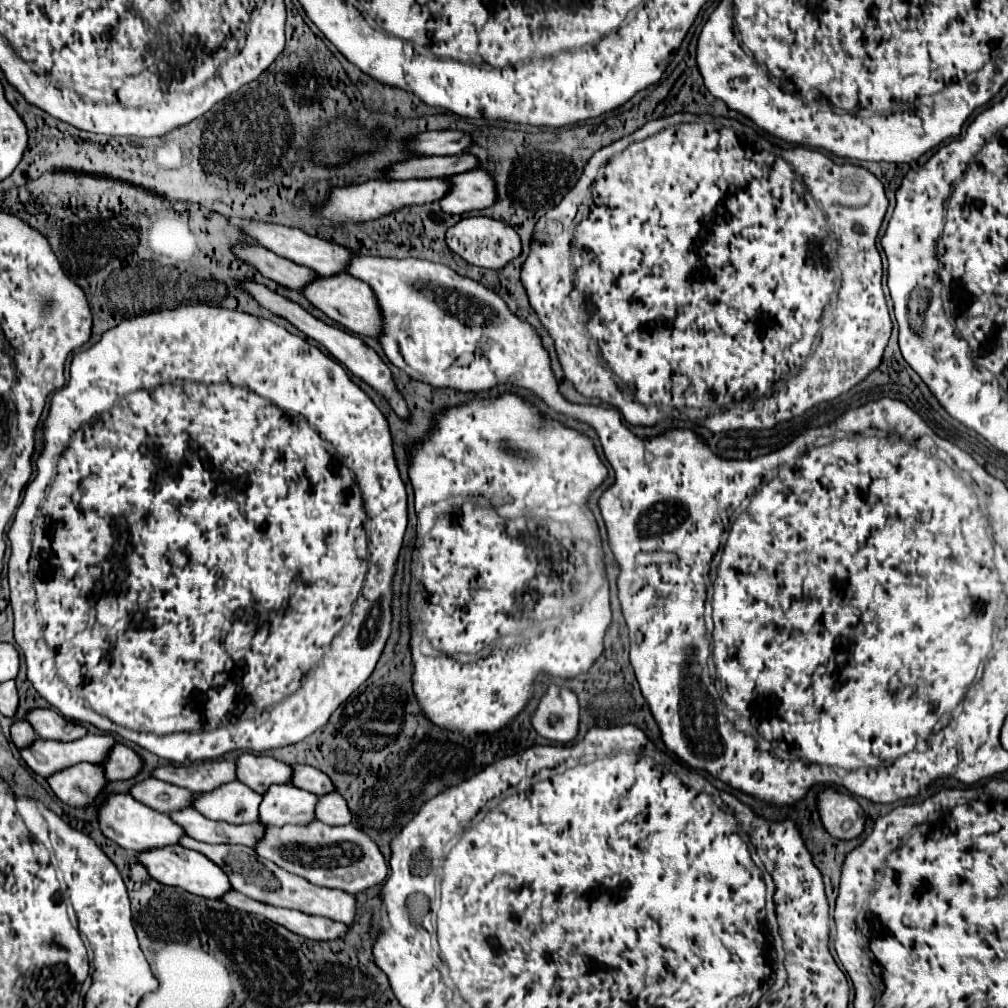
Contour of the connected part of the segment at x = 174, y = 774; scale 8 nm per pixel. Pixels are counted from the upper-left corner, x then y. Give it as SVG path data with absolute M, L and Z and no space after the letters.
M215 760L215 762L199 762L191 766L159 766L153 770L153 778L183 786L191 792L209 792L225 782L235 780L235 762L231 760Z

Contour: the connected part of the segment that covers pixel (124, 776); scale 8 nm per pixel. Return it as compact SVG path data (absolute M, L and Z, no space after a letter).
M115 744L99 766L107 780L129 780L141 770L141 758L131 748Z

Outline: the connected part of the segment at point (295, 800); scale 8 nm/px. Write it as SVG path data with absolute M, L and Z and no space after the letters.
M273 784L263 794L259 806L259 820L273 826L309 824L315 820L313 804L317 804L315 794L297 790L291 784Z

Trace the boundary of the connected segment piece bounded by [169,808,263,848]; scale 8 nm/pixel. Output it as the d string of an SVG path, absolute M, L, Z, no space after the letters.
M183 808L169 812L169 818L183 828L187 836L199 842L209 844L243 844L243 846L255 846L257 838L263 834L263 824L241 824L233 826L227 822L215 822L199 814L195 808Z

